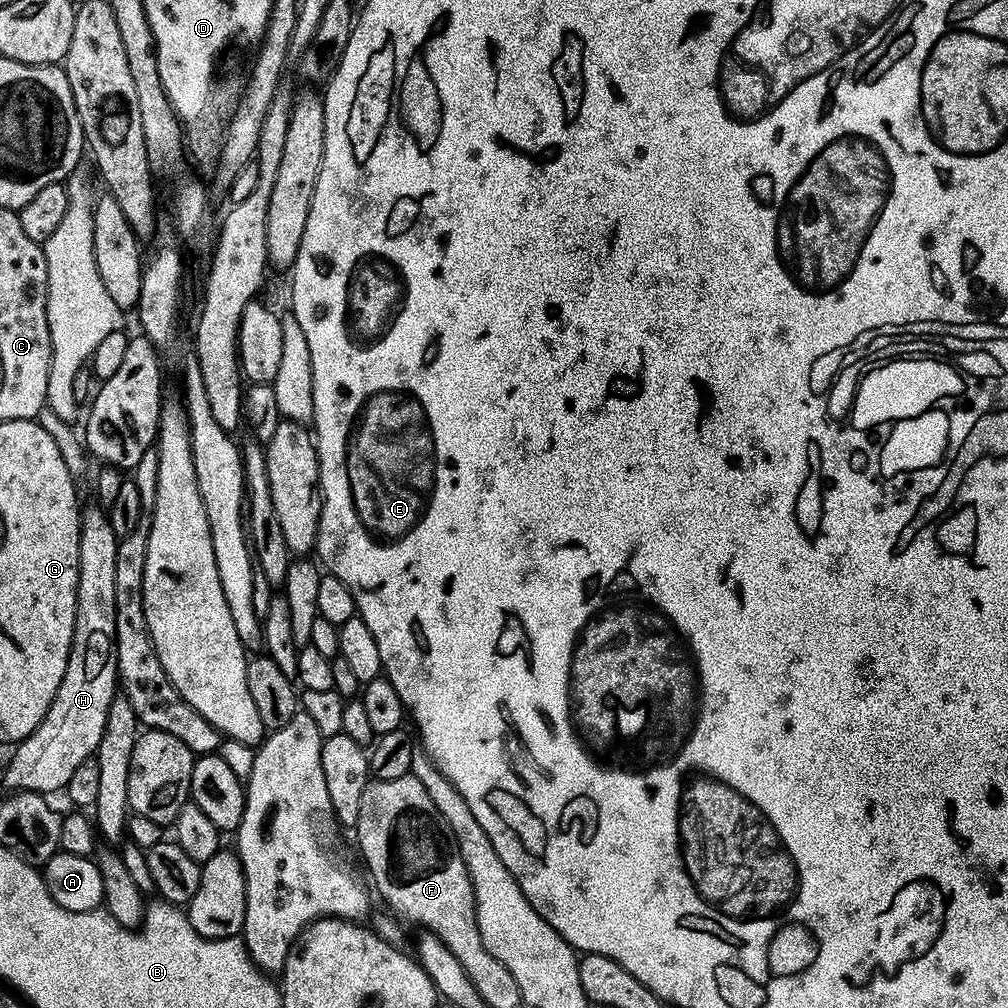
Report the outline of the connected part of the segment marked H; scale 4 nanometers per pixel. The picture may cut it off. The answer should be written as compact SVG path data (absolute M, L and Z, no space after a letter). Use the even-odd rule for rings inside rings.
M99 506L85 507L80 514L80 549L78 550L78 586L76 587L76 621L72 645L68 655L66 674L62 674L62 682L58 686L58 694L54 694L54 702L50 702L50 710L42 718L37 728L15 745L16 753L12 761L4 768L5 789L21 792L38 792L53 794L67 789L70 774L82 766L82 762L93 759L96 747L102 742L102 734L106 730L106 714L110 710L110 702L118 695L118 673L116 671L116 549L118 538L108 520L108 512Z

